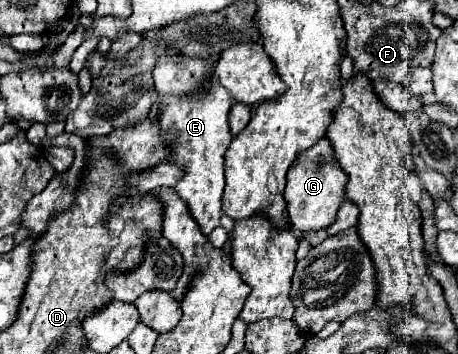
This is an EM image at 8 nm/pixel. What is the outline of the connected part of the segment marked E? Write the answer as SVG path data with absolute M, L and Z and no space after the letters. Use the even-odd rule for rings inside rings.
M216 80L210 88L190 98L166 96L160 104L160 134L162 140L172 148L172 162L186 170L184 178L178 182L176 192L186 202L192 218L198 222L204 236L208 236L216 226L220 226L220 200L224 192L224 152L232 142L228 128L228 112L232 98Z

